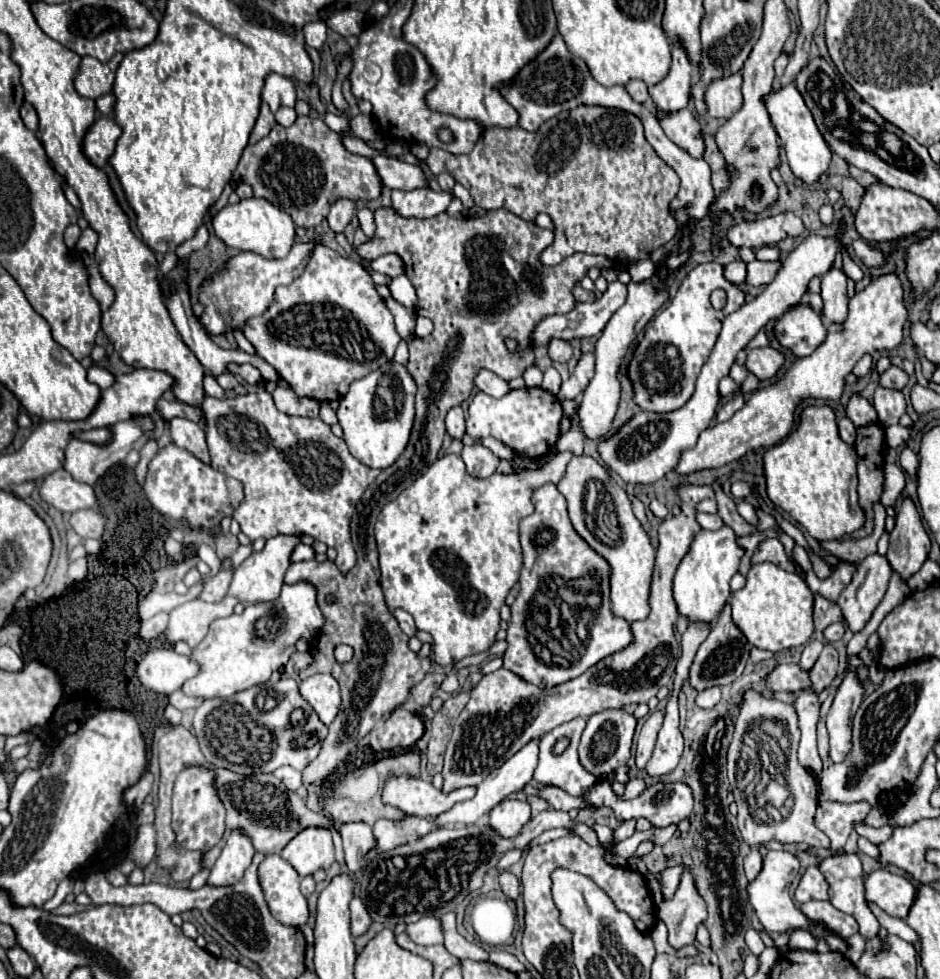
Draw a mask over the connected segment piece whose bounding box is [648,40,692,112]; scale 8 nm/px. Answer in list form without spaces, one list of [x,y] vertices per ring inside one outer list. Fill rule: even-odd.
[[[674,40],[670,72],[662,82],[650,86],[648,92],[660,110],[674,112],[688,106],[690,86],[692,86],[692,64],[688,52],[680,40]]]

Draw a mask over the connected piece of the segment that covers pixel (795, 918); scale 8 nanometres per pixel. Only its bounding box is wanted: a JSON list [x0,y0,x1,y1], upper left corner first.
[748,850,848,954]

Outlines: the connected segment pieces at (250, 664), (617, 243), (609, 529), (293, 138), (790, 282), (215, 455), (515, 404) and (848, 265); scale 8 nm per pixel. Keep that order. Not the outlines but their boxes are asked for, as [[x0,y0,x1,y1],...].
[[182,580,326,698],[426,106,680,266],[558,454,656,622],[232,116,382,228],[598,236,838,484],[202,388,380,572],[466,388,564,458],[840,244,864,282]]

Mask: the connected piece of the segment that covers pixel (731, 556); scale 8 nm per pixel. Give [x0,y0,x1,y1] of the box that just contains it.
[674,526,744,624]

